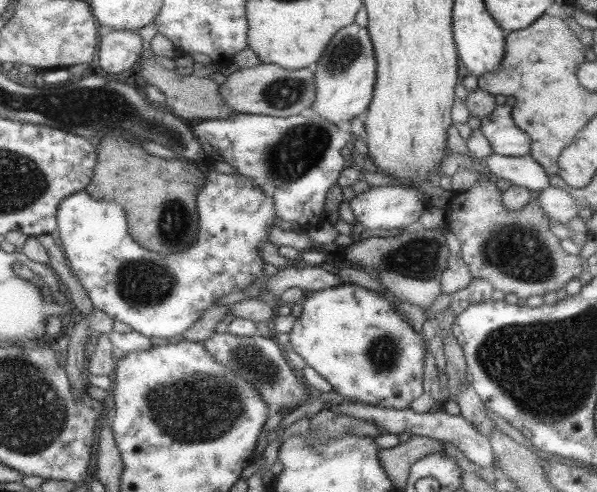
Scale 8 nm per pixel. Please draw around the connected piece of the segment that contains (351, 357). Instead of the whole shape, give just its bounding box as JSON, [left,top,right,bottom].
[288,282,428,409]

